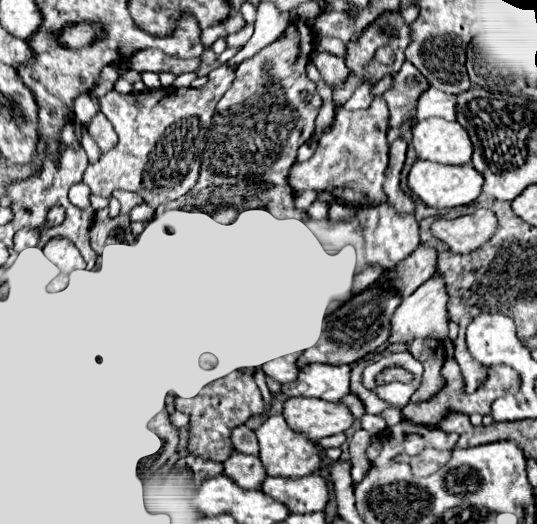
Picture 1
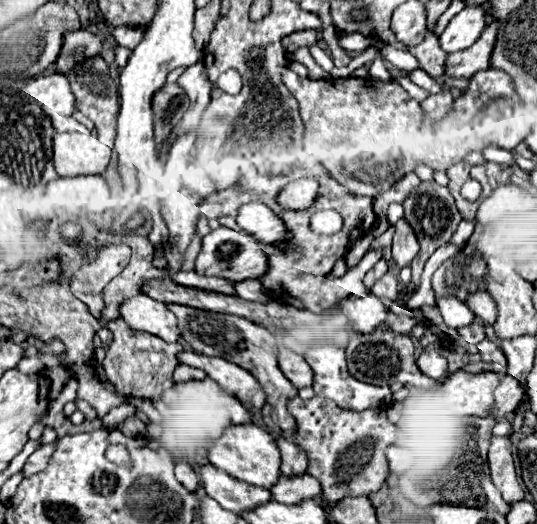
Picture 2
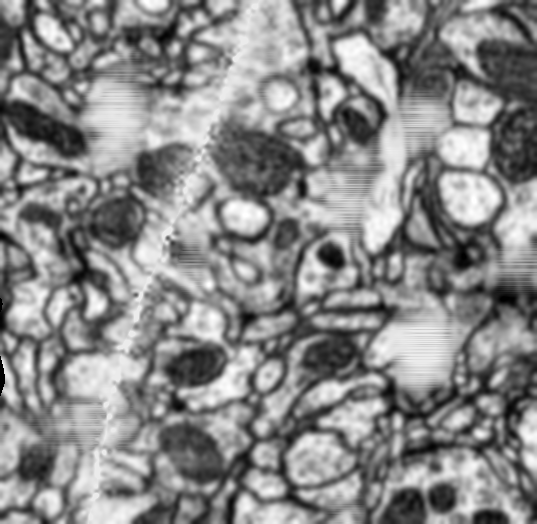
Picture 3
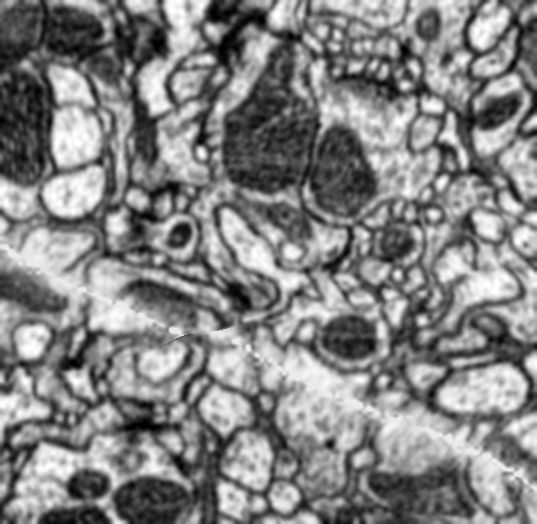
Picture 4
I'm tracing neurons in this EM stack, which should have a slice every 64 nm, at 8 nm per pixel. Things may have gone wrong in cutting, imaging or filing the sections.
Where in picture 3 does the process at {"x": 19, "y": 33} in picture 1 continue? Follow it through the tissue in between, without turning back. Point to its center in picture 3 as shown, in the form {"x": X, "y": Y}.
{"x": 47, "y": 28}

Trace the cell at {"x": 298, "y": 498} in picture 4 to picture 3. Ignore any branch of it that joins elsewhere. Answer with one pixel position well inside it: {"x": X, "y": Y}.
{"x": 267, "y": 485}

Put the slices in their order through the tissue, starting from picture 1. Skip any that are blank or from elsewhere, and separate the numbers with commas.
1, 4, 2, 3

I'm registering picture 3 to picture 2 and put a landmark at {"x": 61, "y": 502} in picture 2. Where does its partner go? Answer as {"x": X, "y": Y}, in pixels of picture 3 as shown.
{"x": 485, "y": 514}

